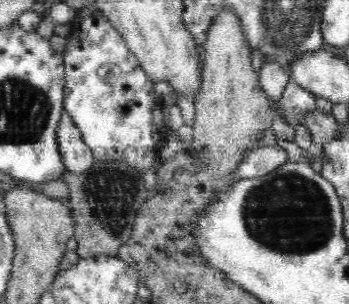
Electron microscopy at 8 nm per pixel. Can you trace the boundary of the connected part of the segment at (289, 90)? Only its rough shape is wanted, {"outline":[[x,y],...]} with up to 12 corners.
{"outline":[[292,81],[278,100],[278,115],[296,131],[296,145],[310,148],[305,118],[317,97]]}

